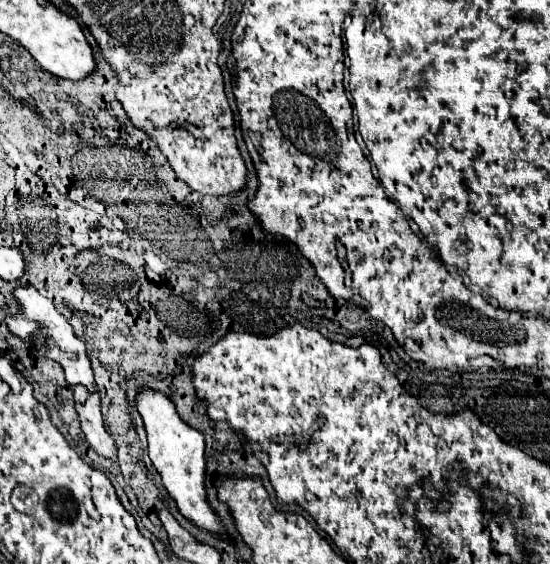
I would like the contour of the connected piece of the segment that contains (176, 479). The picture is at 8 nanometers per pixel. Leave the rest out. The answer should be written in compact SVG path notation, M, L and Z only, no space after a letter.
M140 388L136 396L138 412L144 420L146 434L148 434L148 454L162 476L162 484L168 490L168 494L174 498L178 512L192 522L196 528L202 528L210 534L218 534L226 540L228 532L214 512L214 508L208 504L208 494L206 494L206 460L204 460L204 438L198 430L186 426L182 418L178 418L178 412L174 410L174 404L164 396L154 390Z

